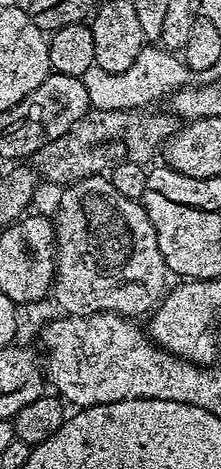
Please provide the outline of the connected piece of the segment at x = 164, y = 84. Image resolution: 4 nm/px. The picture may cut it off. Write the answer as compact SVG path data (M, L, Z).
M146 47L140 52L140 60L133 63L126 71L121 73L107 73L102 71L102 67L92 65L90 71L82 78L86 87L86 95L91 108L101 109L102 111L114 111L115 109L135 109L139 110L147 101L154 101L158 97L167 98L176 92L177 89L183 89L190 81L190 70L183 60L175 52L169 51L163 47Z

